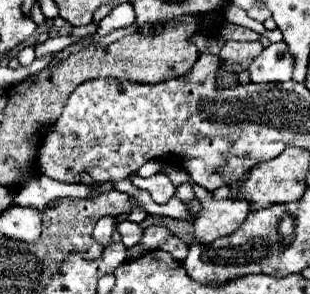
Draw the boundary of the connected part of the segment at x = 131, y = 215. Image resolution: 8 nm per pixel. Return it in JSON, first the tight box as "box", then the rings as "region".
{"box":[116,207,148,227],"region":[[[134,207],[134,209],[126,211],[126,213],[116,215],[116,227],[118,227],[122,221],[144,221],[146,217],[148,217],[146,209],[142,209],[142,207]]]}

